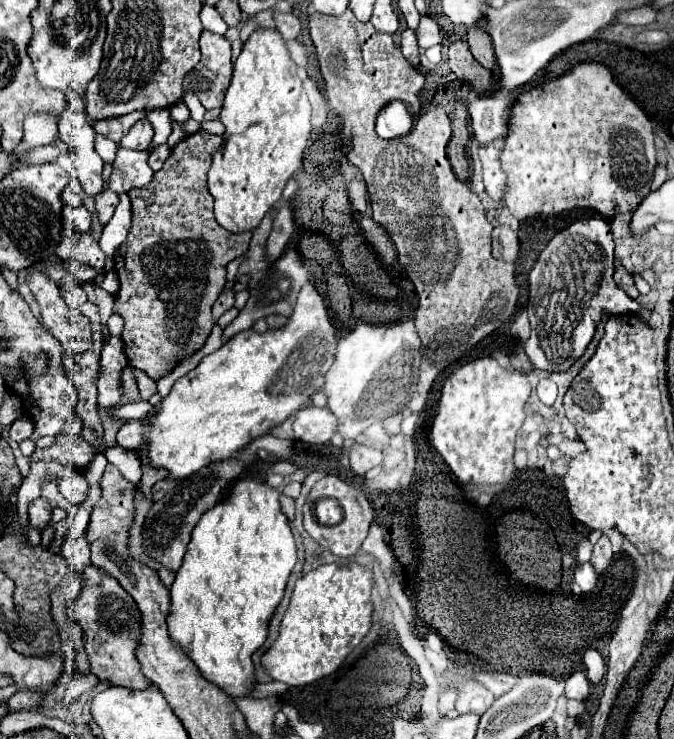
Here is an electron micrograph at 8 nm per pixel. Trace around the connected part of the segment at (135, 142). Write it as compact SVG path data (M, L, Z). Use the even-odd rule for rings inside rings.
M140 119L132 125L132 129L128 129L128 133L120 139L120 145L122 147L128 147L128 149L136 149L136 151L142 151L142 149L148 149L148 145L152 143L152 137L154 137L154 129L152 125L148 123L148 119Z

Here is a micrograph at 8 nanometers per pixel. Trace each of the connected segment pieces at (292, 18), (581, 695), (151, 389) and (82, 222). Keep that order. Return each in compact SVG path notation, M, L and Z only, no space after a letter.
M274 13L274 23L276 29L280 31L280 35L284 39L296 39L296 35L300 33L300 19L294 13Z
M574 673L566 681L566 697L568 699L580 699L582 701L588 697L588 689L590 689L590 683L588 683L584 673Z
M138 371L138 373L136 373L136 381L138 381L140 397L142 397L144 401L148 401L148 399L156 393L156 383L154 383L144 371Z
M64 207L64 225L74 233L90 231L90 213L84 207Z

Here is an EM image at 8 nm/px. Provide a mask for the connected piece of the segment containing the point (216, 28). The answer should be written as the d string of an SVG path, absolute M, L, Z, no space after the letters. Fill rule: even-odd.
M202 5L200 21L202 21L204 29L208 29L208 31L212 31L212 33L218 33L218 35L224 35L226 29L228 29L228 25L222 21L220 13L218 13L214 7L210 7L210 5Z

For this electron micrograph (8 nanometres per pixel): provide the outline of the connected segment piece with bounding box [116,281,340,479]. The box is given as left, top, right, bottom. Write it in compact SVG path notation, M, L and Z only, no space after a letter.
M308 281L300 289L294 311L284 327L268 329L264 333L248 329L228 339L218 351L206 355L196 369L192 369L172 385L172 391L162 401L162 409L152 419L152 423L148 423L148 417L126 423L118 431L116 443L126 449L138 449L138 445L148 443L152 465L168 469L170 479L188 477L198 469L206 467L210 461L216 461L220 457L232 457L232 453L244 449L254 439L266 435L270 429L292 417L310 401L316 391L322 389L324 373L334 361L338 339L340 335L330 319L324 297L318 293L314 283Z

